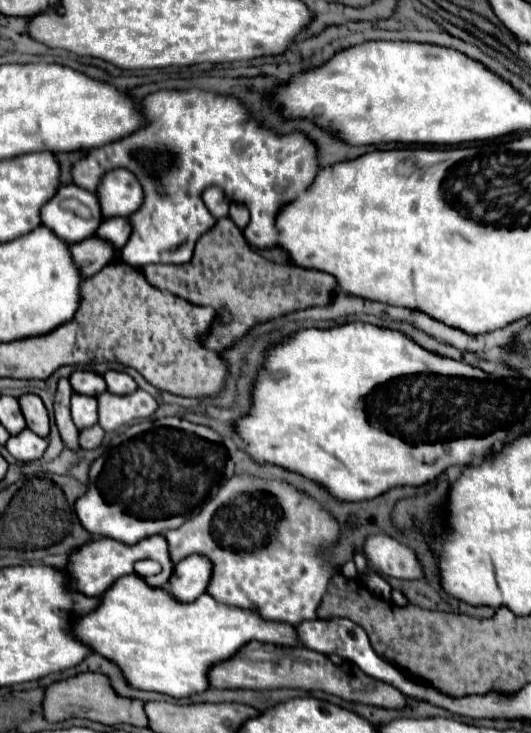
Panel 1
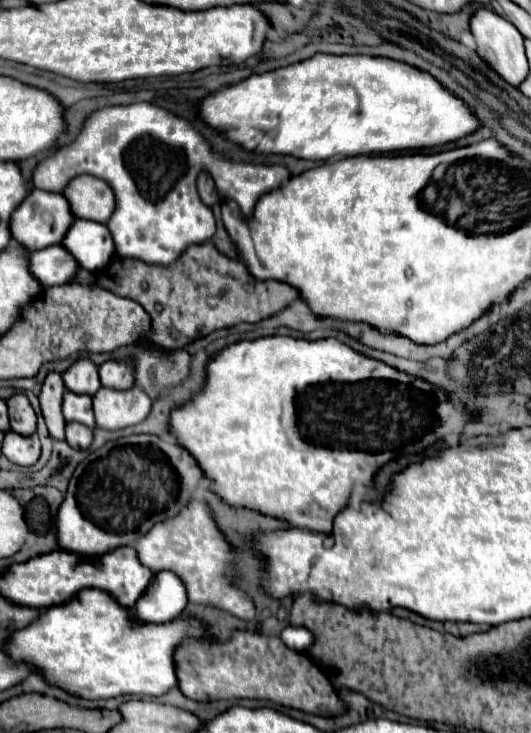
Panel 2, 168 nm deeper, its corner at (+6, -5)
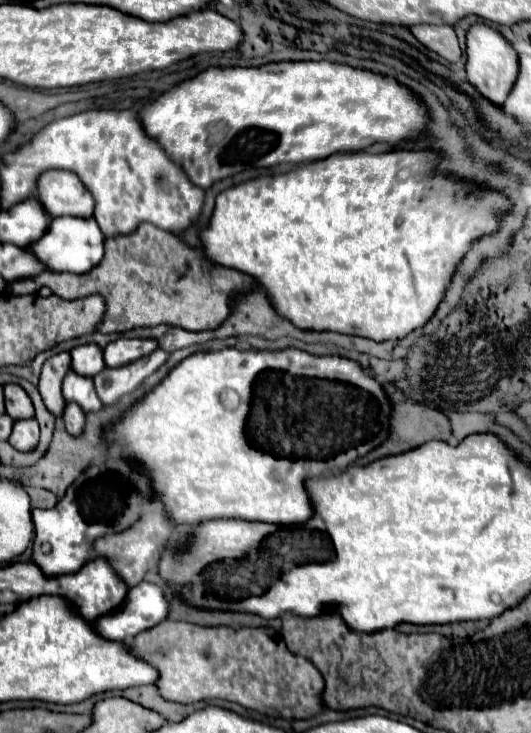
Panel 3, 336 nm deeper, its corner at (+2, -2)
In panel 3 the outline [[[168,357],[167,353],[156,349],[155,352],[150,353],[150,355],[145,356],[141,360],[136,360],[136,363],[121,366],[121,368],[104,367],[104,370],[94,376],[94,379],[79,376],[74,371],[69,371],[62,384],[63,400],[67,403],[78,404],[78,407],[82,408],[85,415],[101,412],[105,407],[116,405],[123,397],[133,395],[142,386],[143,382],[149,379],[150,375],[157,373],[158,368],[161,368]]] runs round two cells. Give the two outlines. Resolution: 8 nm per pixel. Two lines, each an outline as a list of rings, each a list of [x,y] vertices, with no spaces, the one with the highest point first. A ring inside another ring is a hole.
[[[156,349],[141,360],[136,360],[136,363],[121,368],[104,367],[93,379],[98,399],[104,407],[111,407],[123,397],[133,395],[150,375],[157,373],[168,357],[167,353]]]
[[[69,371],[63,381],[62,397],[67,403],[78,404],[85,415],[101,412],[105,408],[98,399],[93,379],[79,376],[74,371]]]

